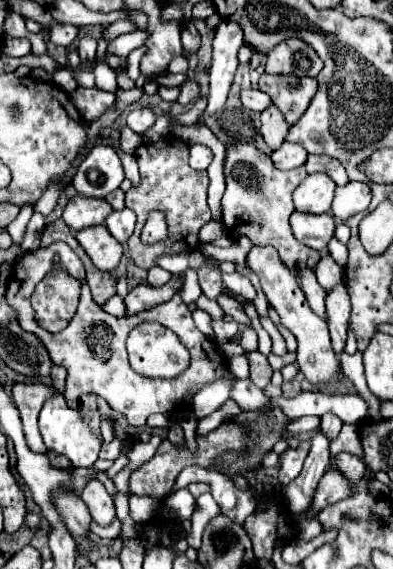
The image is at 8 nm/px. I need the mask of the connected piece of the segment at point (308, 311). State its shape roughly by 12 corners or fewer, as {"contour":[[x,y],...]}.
{"contour":[[269,245],[247,265],[281,323],[297,337],[299,371],[331,383],[339,359],[325,319]]}

